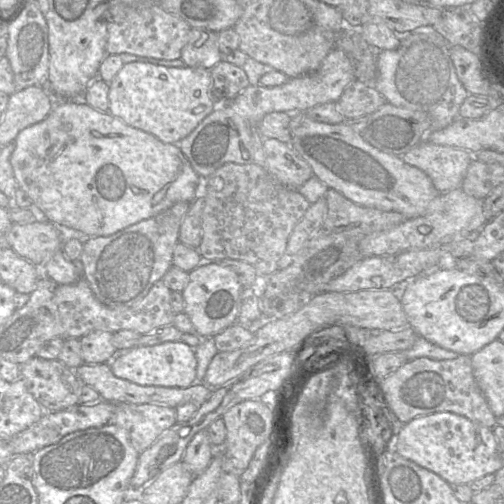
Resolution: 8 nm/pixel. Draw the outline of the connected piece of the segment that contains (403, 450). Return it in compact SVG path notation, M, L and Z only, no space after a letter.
M437 412L418 416L406 424L399 421L397 423L391 449L395 448L400 456L434 472L450 485L469 484L486 475L494 474L503 465L503 454L498 449L493 430L464 416L452 412Z

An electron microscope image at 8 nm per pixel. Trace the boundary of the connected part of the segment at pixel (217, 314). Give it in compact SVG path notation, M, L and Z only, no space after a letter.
M203 261L189 272L189 277L190 281L182 291L185 302L184 313L191 320L197 334L213 338L237 322L243 286L233 269L220 262Z

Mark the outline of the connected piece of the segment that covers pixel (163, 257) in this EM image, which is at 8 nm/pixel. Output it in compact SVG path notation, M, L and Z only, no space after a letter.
M177 202L160 214L142 220L110 236L92 237L83 244L80 259L83 263L82 277L88 282L99 302L112 309L122 309L140 301L152 285L163 278L173 266L174 248L179 242L181 223L190 207L190 202Z

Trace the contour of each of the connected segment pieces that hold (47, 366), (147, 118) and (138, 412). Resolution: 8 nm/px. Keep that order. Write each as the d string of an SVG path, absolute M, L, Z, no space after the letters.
M37 356L20 364L20 379L45 412L78 404L83 385L74 370L58 359Z
M126 63L109 83L108 112L127 125L152 134L163 143L178 144L215 109L210 83L210 70L202 67Z
M115 403L109 423L125 429L132 446L141 453L177 423L176 410L163 404Z

